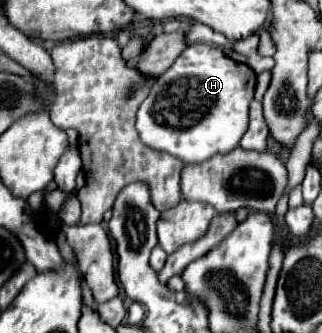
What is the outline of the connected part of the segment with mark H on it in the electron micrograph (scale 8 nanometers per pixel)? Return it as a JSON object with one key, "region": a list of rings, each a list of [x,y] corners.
{"region":[[[190,44],[178,60],[158,78],[150,96],[140,104],[136,116],[136,128],[140,138],[150,148],[160,152],[168,152],[180,158],[184,164],[202,164],[204,160],[212,158],[214,154],[226,154],[234,150],[248,128],[248,108],[254,100],[254,84],[256,74],[242,62],[228,58],[222,48],[214,48],[208,44]]]}

